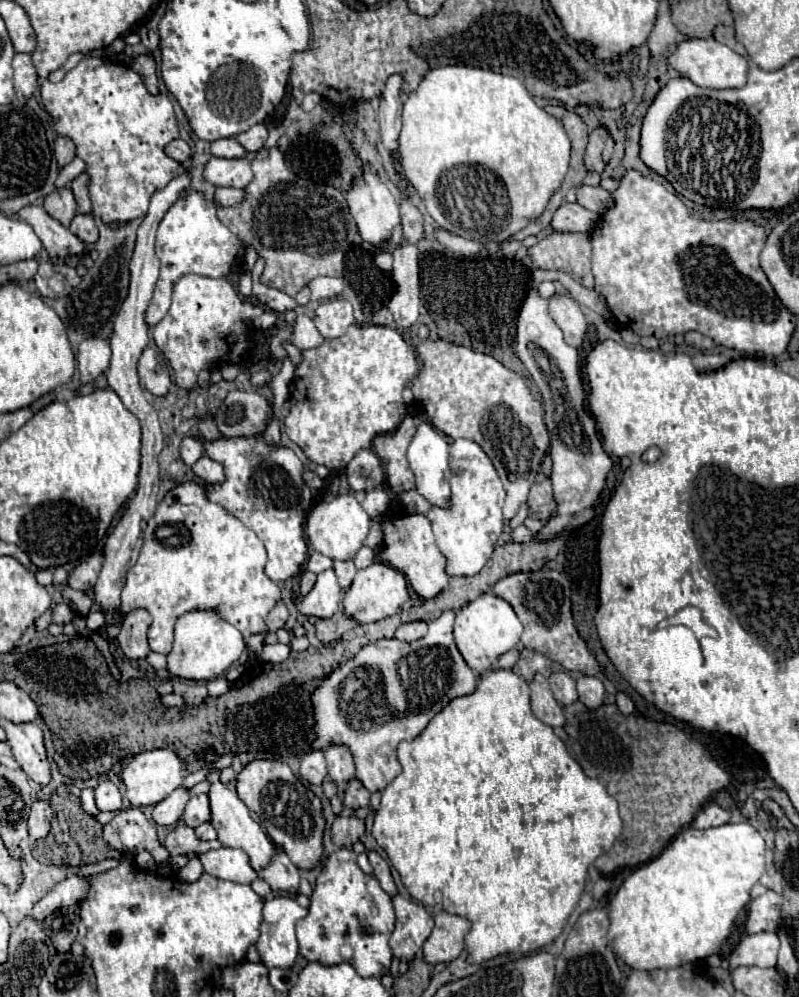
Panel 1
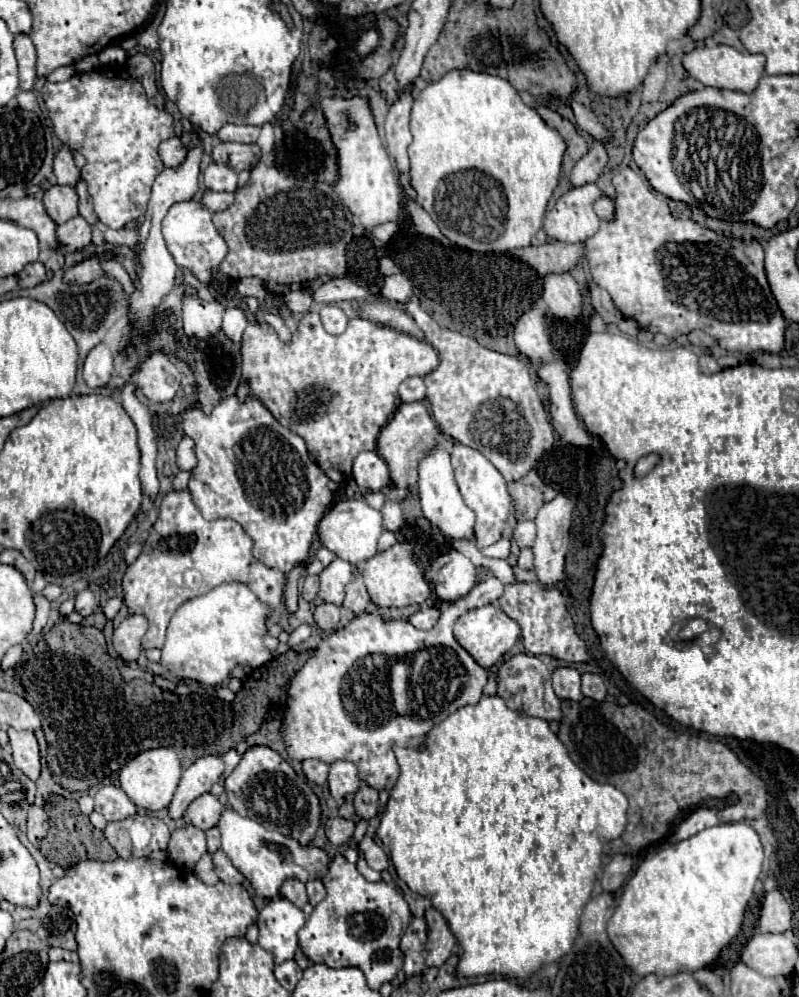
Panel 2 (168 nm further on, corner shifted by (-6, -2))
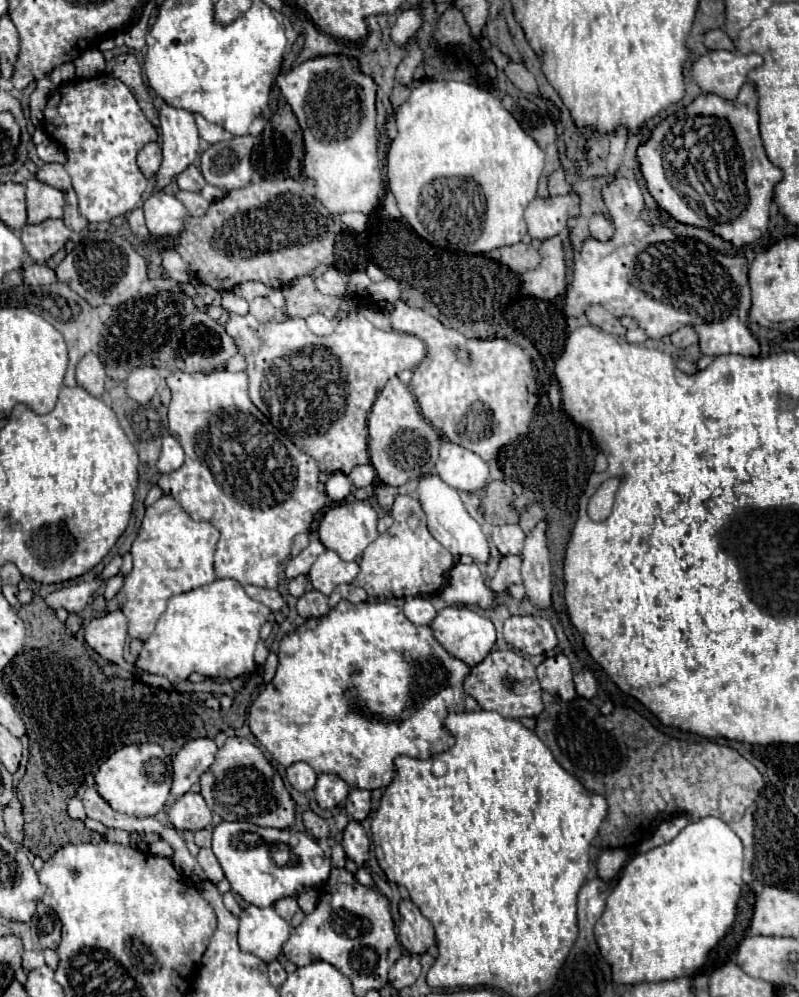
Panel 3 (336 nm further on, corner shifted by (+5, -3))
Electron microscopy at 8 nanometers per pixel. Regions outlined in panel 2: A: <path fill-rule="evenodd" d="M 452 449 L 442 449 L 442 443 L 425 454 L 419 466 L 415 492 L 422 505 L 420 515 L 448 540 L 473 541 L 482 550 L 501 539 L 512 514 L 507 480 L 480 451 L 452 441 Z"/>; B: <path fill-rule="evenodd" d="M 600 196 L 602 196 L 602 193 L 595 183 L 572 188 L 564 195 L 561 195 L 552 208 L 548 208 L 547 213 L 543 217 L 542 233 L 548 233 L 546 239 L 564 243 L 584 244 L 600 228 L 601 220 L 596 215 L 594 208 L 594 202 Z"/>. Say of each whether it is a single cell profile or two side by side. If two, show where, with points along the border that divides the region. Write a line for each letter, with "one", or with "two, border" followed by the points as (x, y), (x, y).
A: two, border (448, 449), (457, 489), (461, 494), (463, 502), (475, 515), (475, 536), (472, 540)
B: one

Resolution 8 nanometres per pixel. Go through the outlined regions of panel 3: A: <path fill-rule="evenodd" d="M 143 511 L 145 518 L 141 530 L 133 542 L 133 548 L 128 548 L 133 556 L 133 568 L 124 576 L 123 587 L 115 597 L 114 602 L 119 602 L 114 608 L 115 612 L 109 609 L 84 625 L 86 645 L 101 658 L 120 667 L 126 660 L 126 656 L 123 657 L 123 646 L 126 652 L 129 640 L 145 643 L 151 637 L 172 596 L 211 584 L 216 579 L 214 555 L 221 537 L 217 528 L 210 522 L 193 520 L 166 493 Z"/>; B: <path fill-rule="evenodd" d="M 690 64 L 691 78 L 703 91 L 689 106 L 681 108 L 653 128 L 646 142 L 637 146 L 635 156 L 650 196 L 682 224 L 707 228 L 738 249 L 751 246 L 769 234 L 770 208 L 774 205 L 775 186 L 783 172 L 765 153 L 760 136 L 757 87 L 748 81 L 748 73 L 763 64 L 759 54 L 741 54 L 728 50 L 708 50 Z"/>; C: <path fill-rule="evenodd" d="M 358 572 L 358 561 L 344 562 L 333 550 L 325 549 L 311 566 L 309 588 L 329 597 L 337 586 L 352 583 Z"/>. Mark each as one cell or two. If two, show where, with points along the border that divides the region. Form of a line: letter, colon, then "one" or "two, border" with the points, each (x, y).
A: two, border (116, 607), (126, 617), (127, 637), (129, 639)
B: two, border (747, 80), (733, 99), (727, 99), (715, 93), (703, 93)
C: one

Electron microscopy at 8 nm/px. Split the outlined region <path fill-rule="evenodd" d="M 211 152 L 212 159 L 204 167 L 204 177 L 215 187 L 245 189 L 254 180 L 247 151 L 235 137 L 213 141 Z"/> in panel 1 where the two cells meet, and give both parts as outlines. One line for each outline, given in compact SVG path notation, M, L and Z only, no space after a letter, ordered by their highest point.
M227 137L213 141L211 144L212 156L219 158L242 158L247 156L247 151L238 143L235 137Z
M212 156L204 167L204 177L215 187L245 189L254 180L254 172L247 156L234 159Z

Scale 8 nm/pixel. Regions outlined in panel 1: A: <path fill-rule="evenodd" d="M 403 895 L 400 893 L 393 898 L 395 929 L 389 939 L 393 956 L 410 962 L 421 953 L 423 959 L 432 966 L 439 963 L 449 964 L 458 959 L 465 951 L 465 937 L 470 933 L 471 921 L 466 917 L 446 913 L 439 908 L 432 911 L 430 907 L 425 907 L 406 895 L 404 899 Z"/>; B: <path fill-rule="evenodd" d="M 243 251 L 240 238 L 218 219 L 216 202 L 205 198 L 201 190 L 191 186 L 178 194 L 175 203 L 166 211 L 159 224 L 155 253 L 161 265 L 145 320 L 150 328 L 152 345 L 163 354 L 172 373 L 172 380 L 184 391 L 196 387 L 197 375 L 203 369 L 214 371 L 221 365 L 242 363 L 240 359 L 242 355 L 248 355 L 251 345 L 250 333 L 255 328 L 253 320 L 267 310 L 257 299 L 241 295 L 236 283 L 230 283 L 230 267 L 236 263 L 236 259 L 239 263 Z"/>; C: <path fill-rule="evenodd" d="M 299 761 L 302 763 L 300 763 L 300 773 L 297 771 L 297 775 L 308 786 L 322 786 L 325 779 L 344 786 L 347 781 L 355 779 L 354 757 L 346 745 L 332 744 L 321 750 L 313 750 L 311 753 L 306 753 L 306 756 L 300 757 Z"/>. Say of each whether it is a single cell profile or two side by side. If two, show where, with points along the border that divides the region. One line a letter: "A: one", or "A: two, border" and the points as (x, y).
A: two, border (433, 911), (434, 924), (431, 933), (420, 947), (421, 952)
B: two, border (229, 277), (204, 276), (193, 272), (184, 274), (172, 286), (167, 311), (150, 329)
C: two, border (323, 749), (325, 764), (328, 778)

